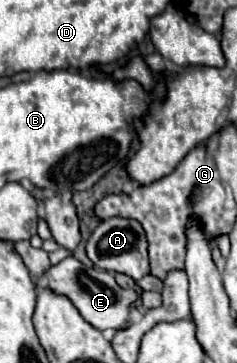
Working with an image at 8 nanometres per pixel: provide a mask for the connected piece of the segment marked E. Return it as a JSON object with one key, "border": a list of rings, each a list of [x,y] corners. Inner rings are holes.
{"border":[[[68,257],[64,261],[60,261],[58,265],[50,267],[50,271],[46,273],[46,281],[50,285],[50,289],[54,293],[66,295],[72,305],[80,311],[80,315],[96,329],[104,331],[104,329],[126,329],[128,327],[128,317],[130,311],[134,309],[134,303],[138,299],[144,299],[144,291],[138,293],[136,289],[122,289],[116,281],[114,281],[114,273],[110,271],[102,271],[102,269],[94,269],[94,267],[86,267],[84,263],[80,263],[74,257]]]}

